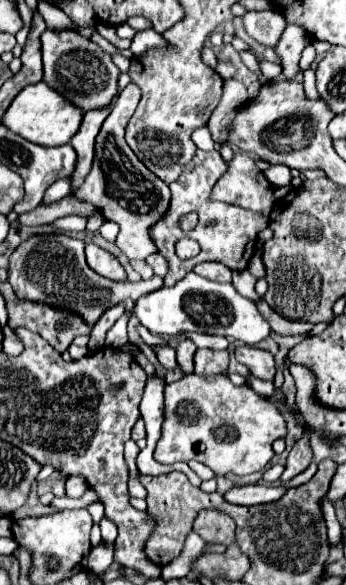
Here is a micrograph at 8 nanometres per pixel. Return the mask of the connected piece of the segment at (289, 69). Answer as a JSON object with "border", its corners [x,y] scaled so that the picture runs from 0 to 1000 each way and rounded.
{"border":[[[832,41],[809,72],[798,75],[798,89],[809,96],[809,109],[821,120],[821,130],[832,137],[844,137],[861,126],[861,106],[867,106],[867,92],[879,85],[879,79],[890,75],[890,58],[884,51],[861,48],[855,41]]]}

